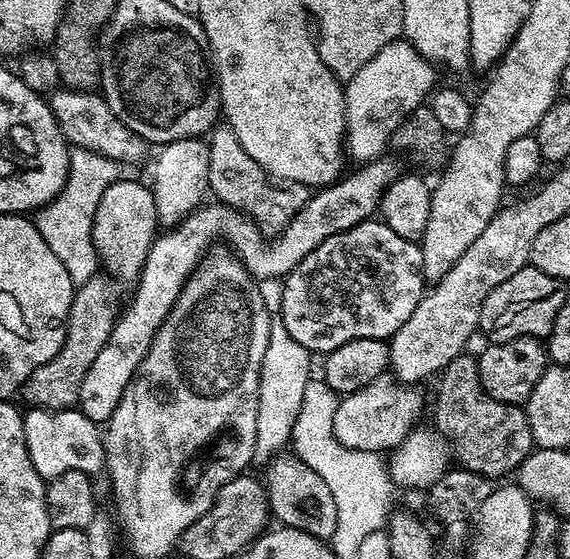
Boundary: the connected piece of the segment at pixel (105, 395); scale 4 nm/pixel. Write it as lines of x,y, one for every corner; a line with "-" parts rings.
390,157
374,158
359,165
355,174
347,173
332,185
315,189
304,208
300,208
292,221
273,236
264,237
258,223
243,210
226,206
217,200
199,206
183,222
159,233
144,260
144,268
138,273
130,303
127,306
125,303
124,313
115,322
108,344
100,348
96,360
92,360
92,368
88,368
84,376
77,409
97,424
110,421
112,412
116,412
116,404
134,379
134,373
144,360
156,332
172,312
184,284
192,271
198,269
198,263
206,255
206,251
215,245
214,238
222,237
226,241
223,243
238,255
253,278
285,279
287,274
298,267
300,260
304,260
308,252
324,244
328,236
356,228
356,224
373,219
379,213
384,192
404,170
396,159

